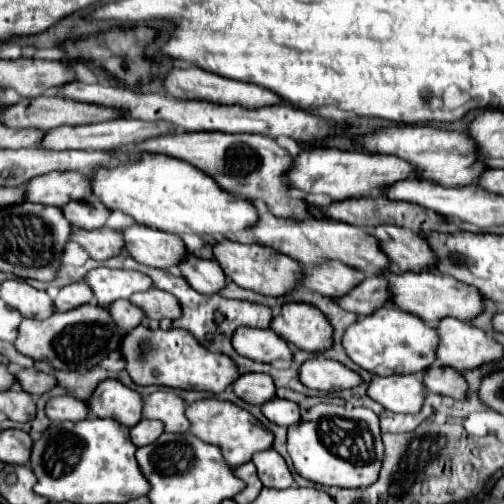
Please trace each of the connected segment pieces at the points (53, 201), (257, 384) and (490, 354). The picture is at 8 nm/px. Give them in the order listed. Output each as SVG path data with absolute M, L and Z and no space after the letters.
M51 171L21 185L23 201L41 205L65 205L69 201L83 201L91 195L89 179L79 171Z
M265 373L239 375L239 379L235 379L231 383L231 389L237 397L241 397L243 401L253 403L253 405L263 405L267 399L275 397L273 379Z
M445 317L437 323L437 335L437 363L457 371L479 367L503 355L503 347L493 337L467 321Z

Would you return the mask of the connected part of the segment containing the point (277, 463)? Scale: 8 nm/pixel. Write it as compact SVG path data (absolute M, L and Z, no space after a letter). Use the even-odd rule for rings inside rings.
M265 449L261 453L255 453L253 463L255 463L259 479L265 487L287 489L293 483L293 477L287 469L285 459L275 449Z

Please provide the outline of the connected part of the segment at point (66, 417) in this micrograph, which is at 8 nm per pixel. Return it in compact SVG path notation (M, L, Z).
M53 397L45 405L45 415L53 421L79 421L87 417L87 405L75 397Z

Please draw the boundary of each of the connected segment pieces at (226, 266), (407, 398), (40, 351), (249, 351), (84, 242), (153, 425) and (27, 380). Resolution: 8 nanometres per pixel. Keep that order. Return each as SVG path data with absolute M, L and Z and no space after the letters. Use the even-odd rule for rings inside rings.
M223 239L213 245L213 255L215 255L215 261L221 265L221 269L225 271L227 279L231 279L243 289L251 289L261 295L275 295L275 297L285 295L297 289L297 281L301 277L301 265L297 261L257 243L243 245L243 243L233 243Z
M417 373L389 377L375 375L367 383L367 395L393 413L417 413L423 405L421 387L423 381Z
M81 305L71 311L55 311L45 321L23 319L19 325L19 335L15 339L15 349L35 361L45 361L61 371L79 371L95 367L111 351L119 349L121 329L111 319L109 311L99 305Z
M239 327L233 333L233 349L253 361L271 363L275 359L291 359L289 345L271 329Z
M103 227L103 229L73 229L71 231L71 241L79 243L91 259L103 261L113 255L119 255L123 251L123 237L121 231Z
M141 419L135 427L131 427L129 437L133 441L133 445L143 447L149 445L157 439L157 435L163 433L163 423L161 421L149 421L149 419Z
M21 369L19 373L15 373L15 379L21 385L21 389L27 391L29 395L43 395L57 383L53 375L41 373L37 369Z

